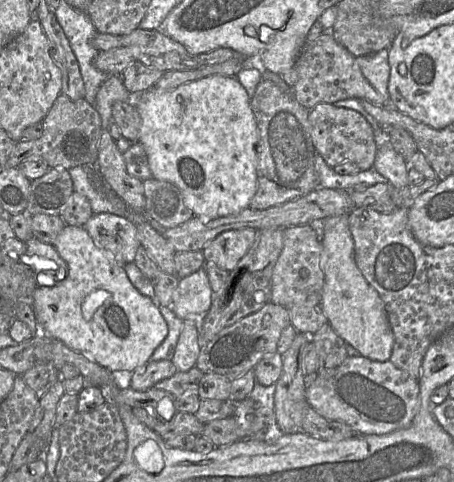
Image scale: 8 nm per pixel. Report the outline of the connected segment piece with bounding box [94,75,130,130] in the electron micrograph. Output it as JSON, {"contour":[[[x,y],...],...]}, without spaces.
{"contour":[[[112,75],[100,85],[94,108],[101,117],[102,130],[108,129],[114,123],[113,104],[117,101],[127,101],[129,94],[120,75]]]}

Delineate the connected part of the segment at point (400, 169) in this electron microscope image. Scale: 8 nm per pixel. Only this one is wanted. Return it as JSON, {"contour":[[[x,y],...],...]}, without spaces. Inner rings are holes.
{"contour":[[[385,143],[378,148],[374,168],[395,188],[408,185],[409,165],[407,161],[395,151],[392,145]]]}

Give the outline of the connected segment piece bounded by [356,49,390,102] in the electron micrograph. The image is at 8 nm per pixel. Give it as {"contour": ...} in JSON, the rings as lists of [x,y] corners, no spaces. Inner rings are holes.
{"contour":[[[382,49],[381,51],[371,55],[356,57],[356,62],[364,77],[386,100],[386,102],[390,102],[388,92],[388,82],[390,76],[388,54],[389,49]]]}

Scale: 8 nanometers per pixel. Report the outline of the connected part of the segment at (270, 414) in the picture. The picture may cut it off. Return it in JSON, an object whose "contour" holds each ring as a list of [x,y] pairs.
{"contour":[[[256,383],[249,395],[254,403],[255,422],[249,431],[258,432],[259,428],[263,428],[266,431],[264,441],[274,441],[284,435],[276,422],[275,390],[276,384],[264,386]]]}

